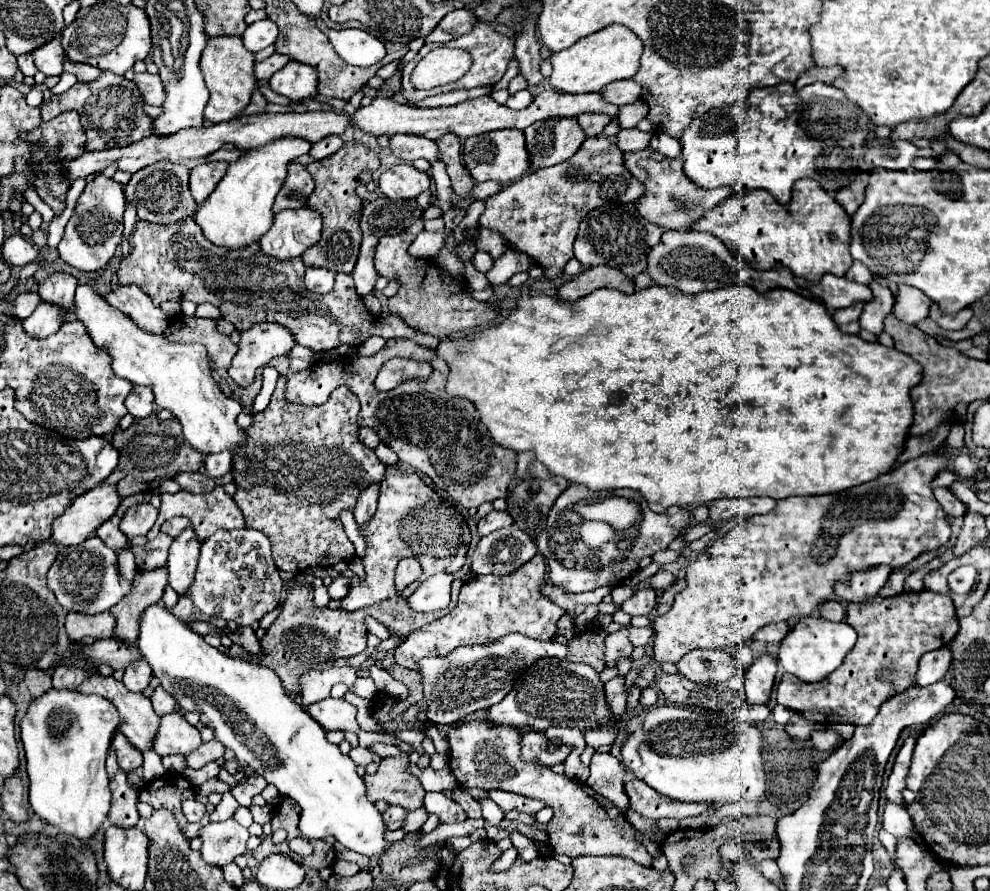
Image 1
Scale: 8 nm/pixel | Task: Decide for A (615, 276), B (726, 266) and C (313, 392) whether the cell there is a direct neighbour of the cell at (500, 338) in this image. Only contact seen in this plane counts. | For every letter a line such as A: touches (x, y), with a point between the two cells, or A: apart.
A: touches (596, 289)
B: touches (692, 293)
C: touches (472, 404)

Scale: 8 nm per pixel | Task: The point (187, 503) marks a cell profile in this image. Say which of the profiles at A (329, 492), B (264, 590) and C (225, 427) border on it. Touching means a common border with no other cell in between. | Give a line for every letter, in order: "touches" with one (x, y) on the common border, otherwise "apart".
A: touches (240, 511)
B: touches (221, 529)
C: apart

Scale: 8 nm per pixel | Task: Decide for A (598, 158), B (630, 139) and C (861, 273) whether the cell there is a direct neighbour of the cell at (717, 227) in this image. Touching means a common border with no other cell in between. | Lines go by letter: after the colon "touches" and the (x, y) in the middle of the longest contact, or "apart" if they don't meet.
A: apart
B: apart
C: touches (847, 268)

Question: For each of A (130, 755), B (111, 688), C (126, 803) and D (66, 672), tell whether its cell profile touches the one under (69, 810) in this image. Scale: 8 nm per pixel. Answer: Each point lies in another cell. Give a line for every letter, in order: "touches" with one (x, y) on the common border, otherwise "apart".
A: touches (112, 738)
B: touches (105, 699)
C: touches (108, 782)
D: touches (64, 689)

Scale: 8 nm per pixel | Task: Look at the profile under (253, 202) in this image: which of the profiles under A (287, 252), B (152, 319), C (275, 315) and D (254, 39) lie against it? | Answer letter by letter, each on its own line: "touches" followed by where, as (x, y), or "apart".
A: touches (268, 229)
B: apart
C: touches (218, 245)
D: apart

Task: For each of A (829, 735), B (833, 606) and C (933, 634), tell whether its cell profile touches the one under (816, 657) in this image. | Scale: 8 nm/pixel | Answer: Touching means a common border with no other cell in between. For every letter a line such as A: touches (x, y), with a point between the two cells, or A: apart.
A: apart
B: touches (831, 621)
C: touches (834, 669)

